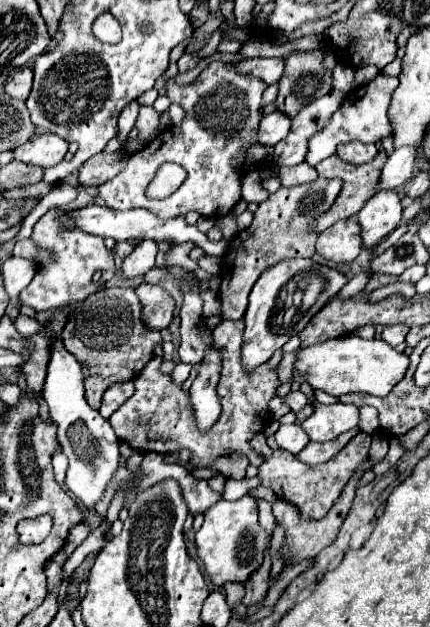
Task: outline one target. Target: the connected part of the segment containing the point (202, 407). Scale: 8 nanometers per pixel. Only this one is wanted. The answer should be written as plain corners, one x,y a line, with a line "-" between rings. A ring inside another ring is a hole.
210,349
204,357
200,373
196,375
190,387
192,407
196,411
200,431
208,431
208,427
212,427
212,423
216,423
216,419
220,417
220,403
216,395
218,377
220,377
220,355
218,351

